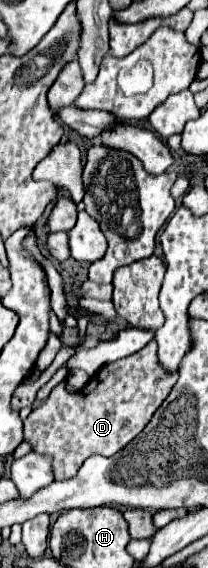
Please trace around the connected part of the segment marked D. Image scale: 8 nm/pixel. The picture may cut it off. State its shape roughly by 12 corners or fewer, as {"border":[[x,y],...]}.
{"border":[[152,340],[24,420],[56,480],[114,456],[168,398]]}

